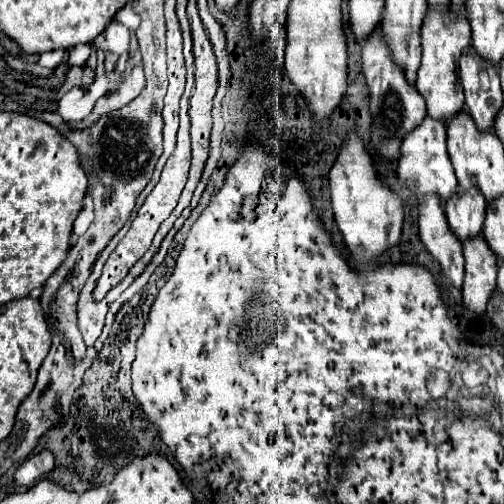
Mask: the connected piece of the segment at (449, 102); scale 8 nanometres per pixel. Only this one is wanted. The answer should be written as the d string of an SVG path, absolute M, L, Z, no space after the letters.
M448 7L444 13L426 13L420 37L422 37L422 65L418 69L416 87L426 99L428 115L434 119L448 121L450 117L464 111L464 93L458 75L460 73L458 59L462 49L470 45L468 13L464 13L464 17L452 17L452 7Z

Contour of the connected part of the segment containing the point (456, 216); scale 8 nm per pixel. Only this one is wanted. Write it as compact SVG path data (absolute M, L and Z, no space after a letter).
M460 189L446 201L446 217L450 229L464 241L466 237L480 235L486 215L486 201L472 189L472 193L460 193Z

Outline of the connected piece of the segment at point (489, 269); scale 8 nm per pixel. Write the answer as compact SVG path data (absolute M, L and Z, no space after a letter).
M474 237L464 245L464 259L466 259L466 273L464 273L464 305L476 313L486 309L486 303L496 289L496 273L498 261L492 257L492 249L484 237Z

